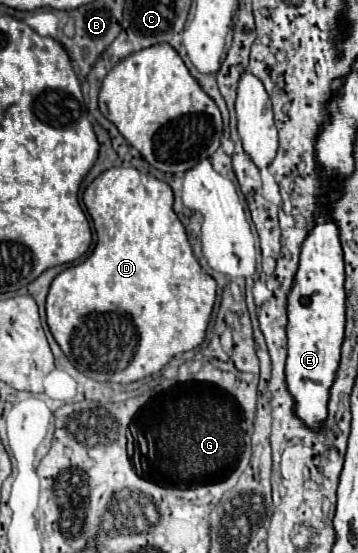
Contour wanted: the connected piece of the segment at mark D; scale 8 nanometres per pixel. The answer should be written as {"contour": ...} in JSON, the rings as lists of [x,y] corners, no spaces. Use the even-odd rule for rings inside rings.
{"contour":[[[110,168],[106,172],[102,172],[86,190],[84,190],[84,204],[92,216],[92,222],[94,222],[94,228],[96,228],[96,236],[98,236],[98,242],[96,242],[96,248],[94,252],[80,264],[76,266],[70,266],[66,268],[64,272],[58,274],[58,278],[54,278],[52,286],[50,286],[50,292],[48,292],[48,300],[46,300],[46,316],[48,316],[48,326],[50,326],[50,332],[54,334],[56,342],[60,344],[60,348],[64,350],[64,354],[68,356],[68,360],[80,370],[84,372],[86,376],[94,378],[94,380],[100,380],[100,382],[118,382],[118,384],[128,384],[128,382],[134,382],[134,380],[140,380],[140,378],[146,378],[158,370],[162,370],[176,354],[182,354],[182,352],[188,352],[188,350],[194,350],[198,348],[202,342],[204,342],[204,336],[206,336],[206,328],[208,328],[208,322],[210,322],[210,314],[212,314],[212,306],[214,306],[214,300],[216,300],[216,282],[210,274],[206,274],[198,260],[194,258],[192,254],[192,246],[188,242],[188,236],[186,236],[186,230],[182,226],[182,222],[178,220],[178,216],[174,214],[174,208],[172,208],[172,202],[174,202],[174,196],[172,196],[172,188],[154,178],[154,176],[148,176],[148,174],[142,174],[138,172],[136,168]]]}

